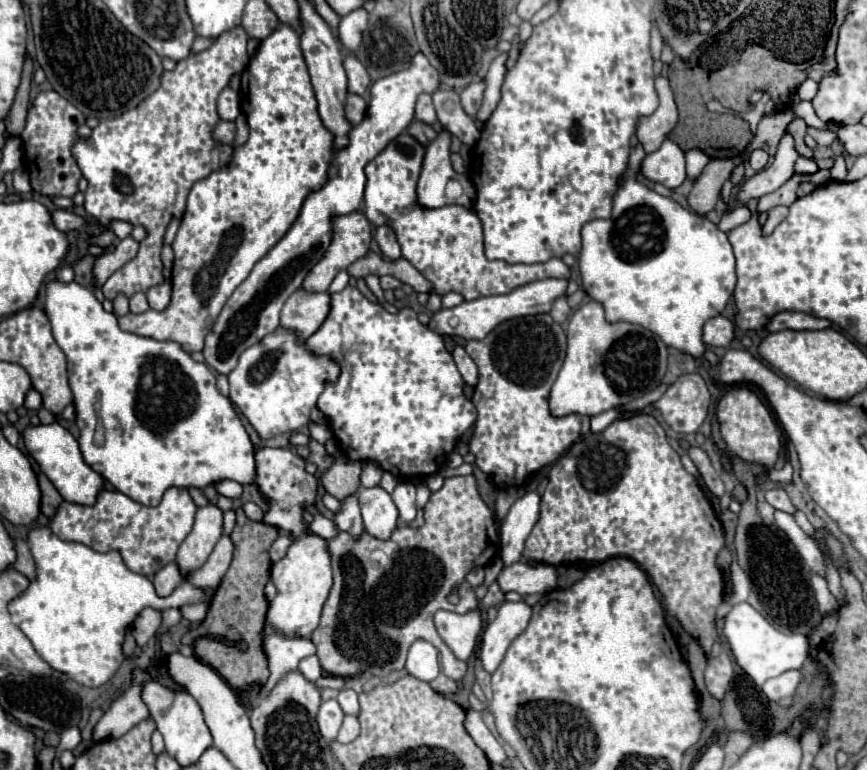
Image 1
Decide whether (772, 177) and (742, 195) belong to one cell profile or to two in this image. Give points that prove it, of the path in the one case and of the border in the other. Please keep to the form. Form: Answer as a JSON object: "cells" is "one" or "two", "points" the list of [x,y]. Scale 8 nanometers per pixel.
{"cells":"one","points":[[770,175]]}

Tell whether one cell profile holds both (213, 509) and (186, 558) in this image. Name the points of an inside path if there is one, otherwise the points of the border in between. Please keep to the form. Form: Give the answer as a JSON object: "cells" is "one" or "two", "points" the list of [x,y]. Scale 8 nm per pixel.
{"cells":"one","points":[[191,546]]}

